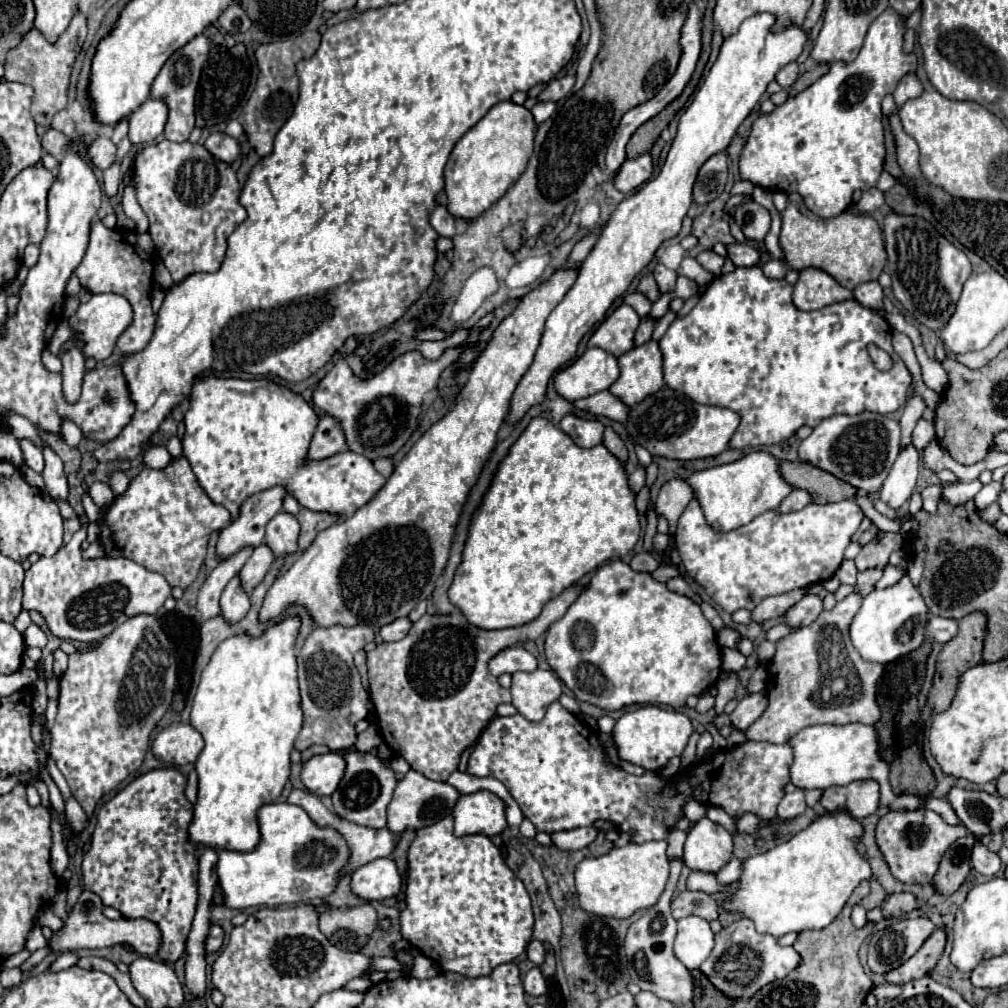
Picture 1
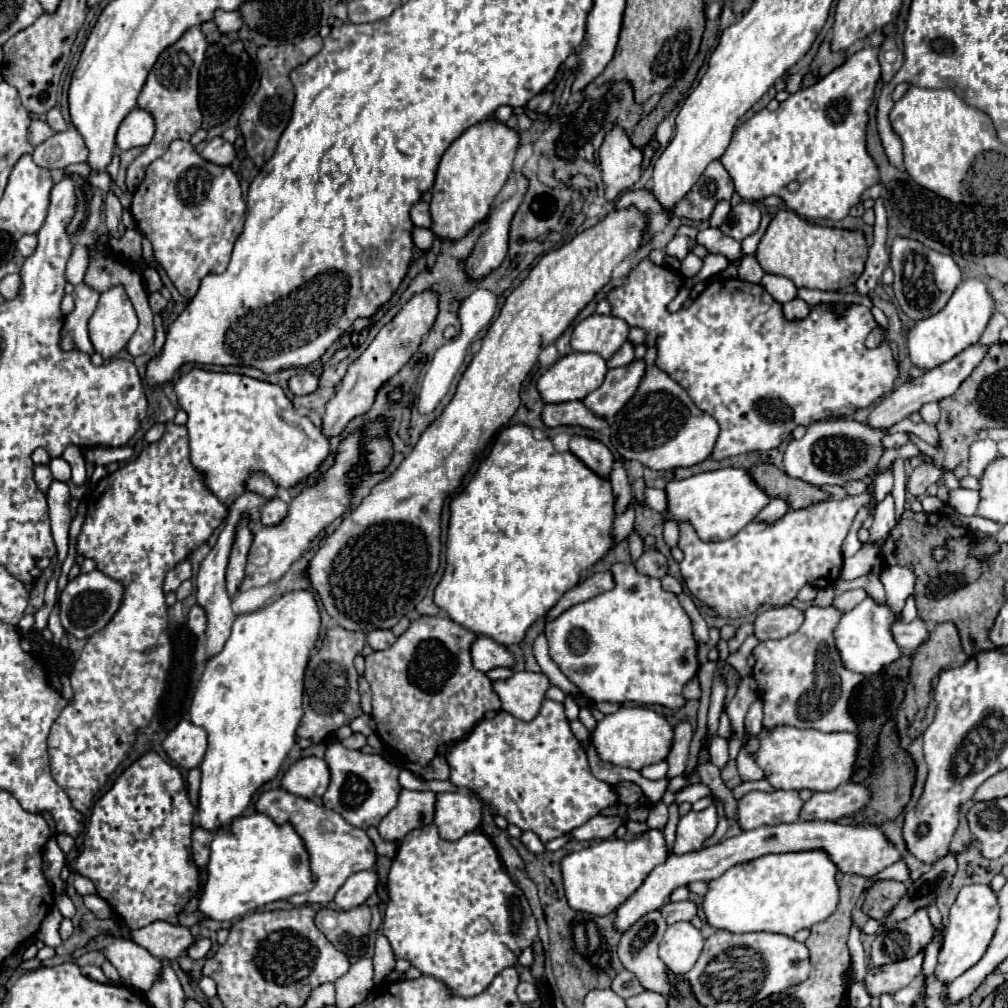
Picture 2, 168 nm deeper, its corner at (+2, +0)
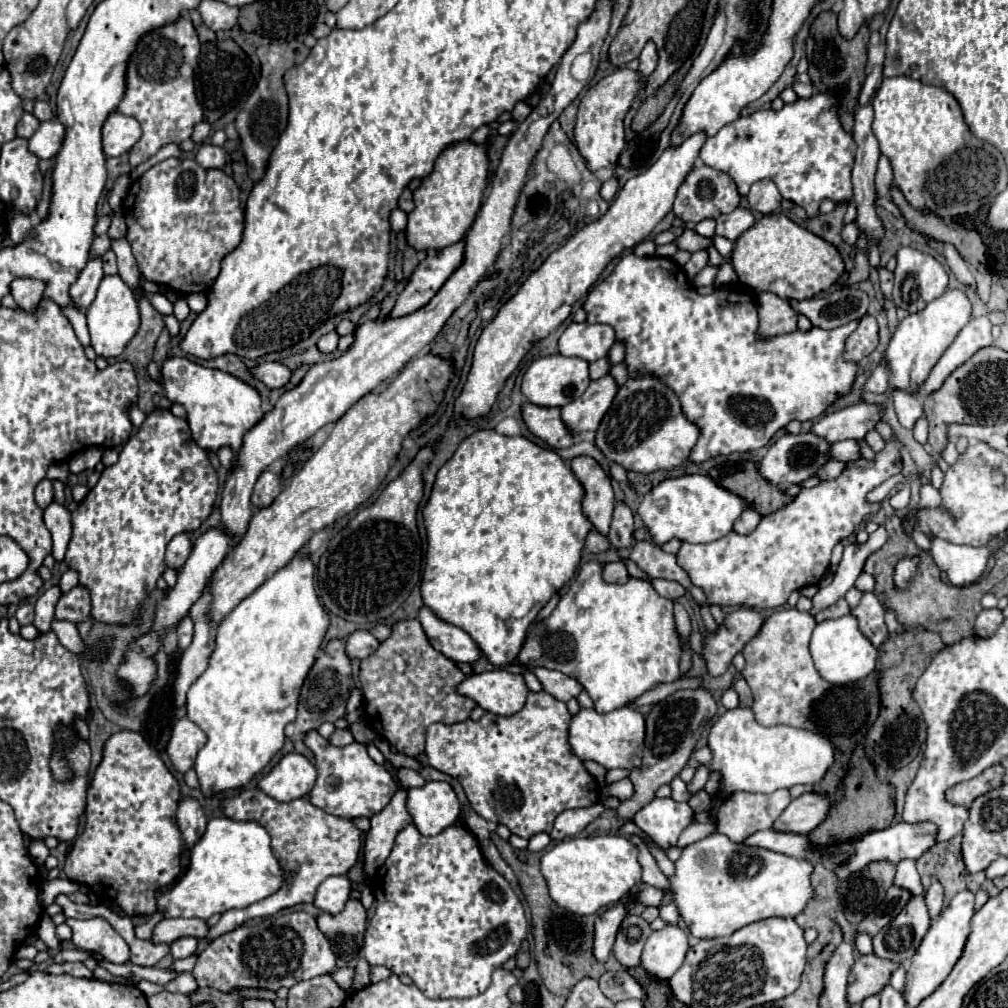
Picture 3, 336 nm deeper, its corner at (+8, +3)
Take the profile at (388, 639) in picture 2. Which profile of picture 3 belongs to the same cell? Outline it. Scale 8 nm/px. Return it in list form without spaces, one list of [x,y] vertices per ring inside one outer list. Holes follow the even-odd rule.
[[[356,630],[354,634],[350,634],[346,638],[346,656],[350,660],[364,660],[378,646],[380,646],[380,642],[368,630]]]

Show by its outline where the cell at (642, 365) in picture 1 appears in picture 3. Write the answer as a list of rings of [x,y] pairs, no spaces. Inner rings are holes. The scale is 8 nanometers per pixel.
[[[610,374],[590,382],[586,392],[578,400],[572,400],[562,408],[562,422],[566,424],[566,428],[570,428],[570,432],[574,432],[574,436],[586,430],[596,430],[602,416],[610,408],[616,392],[618,386]]]

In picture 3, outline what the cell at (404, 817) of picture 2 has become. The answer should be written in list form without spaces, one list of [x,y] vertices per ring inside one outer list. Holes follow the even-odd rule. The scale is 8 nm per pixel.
[[[398,790],[390,804],[378,812],[372,820],[372,826],[364,840],[364,872],[366,882],[378,872],[378,868],[386,862],[390,848],[394,846],[396,834],[412,824],[412,816],[406,810],[406,790]]]

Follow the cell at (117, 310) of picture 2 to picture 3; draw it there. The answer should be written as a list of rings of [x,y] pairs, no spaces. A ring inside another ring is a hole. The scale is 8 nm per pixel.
[[[104,276],[102,284],[98,288],[96,300],[86,310],[86,318],[88,318],[92,348],[96,350],[96,354],[106,358],[106,360],[118,358],[140,328],[138,300],[136,300],[134,292],[122,282],[120,276]]]

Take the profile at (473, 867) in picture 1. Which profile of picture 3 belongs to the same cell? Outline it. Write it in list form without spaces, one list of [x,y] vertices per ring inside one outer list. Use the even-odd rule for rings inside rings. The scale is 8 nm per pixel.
[[[414,824],[406,826],[398,832],[380,876],[384,876],[384,880],[376,882],[378,888],[372,888],[376,910],[366,926],[364,956],[370,966],[386,966],[398,976],[408,974],[428,998],[465,998],[484,992],[492,972],[516,954],[528,932],[524,908],[512,886],[486,864],[478,842],[460,824],[428,838],[422,836]],[[480,946],[486,948],[486,954],[480,952]]]

